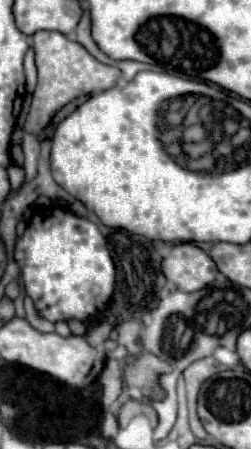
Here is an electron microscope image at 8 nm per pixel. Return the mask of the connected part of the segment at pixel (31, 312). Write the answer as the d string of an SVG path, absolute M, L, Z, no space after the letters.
M24 299L24 309L26 309L26 321L36 329L36 331L40 331L40 333L52 333L54 331L54 325L50 323L50 321L46 321L46 319L42 319L42 317L38 317L36 315L36 309L34 309L34 303L32 303L32 299Z

